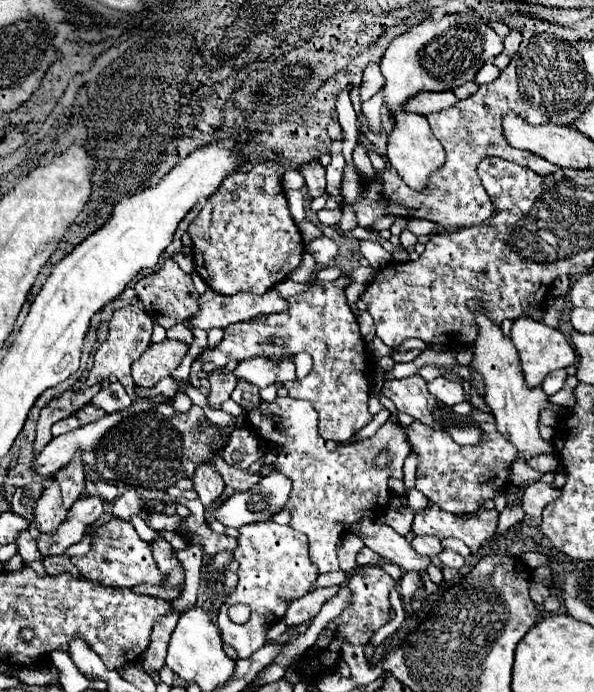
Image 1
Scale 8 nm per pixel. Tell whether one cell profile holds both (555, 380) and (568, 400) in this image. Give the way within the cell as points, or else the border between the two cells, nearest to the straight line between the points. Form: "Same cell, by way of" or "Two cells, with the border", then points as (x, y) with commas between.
Two cells, with the border (549, 398), (552, 395), (555, 395), (558, 391), (560, 391), (560, 389), (562, 389), (564, 383), (566, 382), (566, 379), (569, 376)

